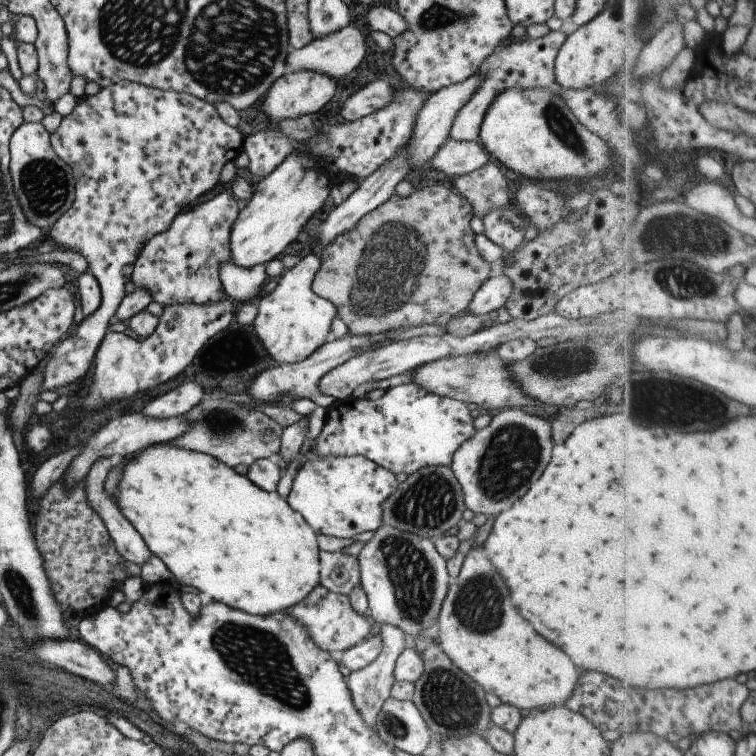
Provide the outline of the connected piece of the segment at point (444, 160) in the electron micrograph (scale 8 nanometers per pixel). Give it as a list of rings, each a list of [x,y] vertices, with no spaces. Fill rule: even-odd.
[[[452,138],[434,154],[428,168],[431,174],[444,173],[447,177],[470,174],[487,164],[488,152],[479,141],[457,142]]]

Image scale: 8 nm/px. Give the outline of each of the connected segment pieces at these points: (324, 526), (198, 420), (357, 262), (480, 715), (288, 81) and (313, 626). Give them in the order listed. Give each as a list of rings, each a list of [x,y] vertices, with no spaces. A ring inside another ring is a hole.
[[[313,456],[298,470],[287,502],[317,535],[348,540],[382,527],[382,504],[398,484],[395,474],[364,456]]]
[[[208,394],[204,400],[194,406],[190,412],[183,415],[190,428],[180,434],[171,444],[178,448],[194,450],[212,456],[215,460],[224,462],[226,466],[235,468],[239,464],[252,465],[256,460],[272,457],[281,450],[282,428],[264,412],[254,408],[244,408],[232,400],[210,398]]]
[[[442,184],[414,190],[408,198],[400,198],[395,193],[386,203],[366,214],[353,230],[323,250],[313,292],[336,306],[348,333],[356,336],[374,336],[424,324],[444,327],[454,314],[466,315],[474,294],[496,271],[477,252],[476,235],[470,227],[473,217],[471,205]]]
[[[426,632],[415,636],[415,652],[423,659],[423,674],[413,684],[413,704],[425,719],[431,735],[440,739],[484,734],[491,726],[491,708],[486,702],[486,692],[446,656],[441,647]]]
[[[300,70],[300,72],[289,73],[276,80],[268,94],[260,103],[260,108],[268,116],[272,123],[279,126],[284,119],[294,119],[303,115],[311,115],[319,112],[335,94],[338,82],[326,74],[320,72],[308,72],[308,70]]]
[[[318,584],[305,600],[292,606],[288,612],[298,624],[306,628],[308,636],[318,644],[319,648],[335,656],[365,641],[375,632],[376,626],[371,619],[365,614],[358,614],[352,608],[348,594],[326,590],[321,584]]]

